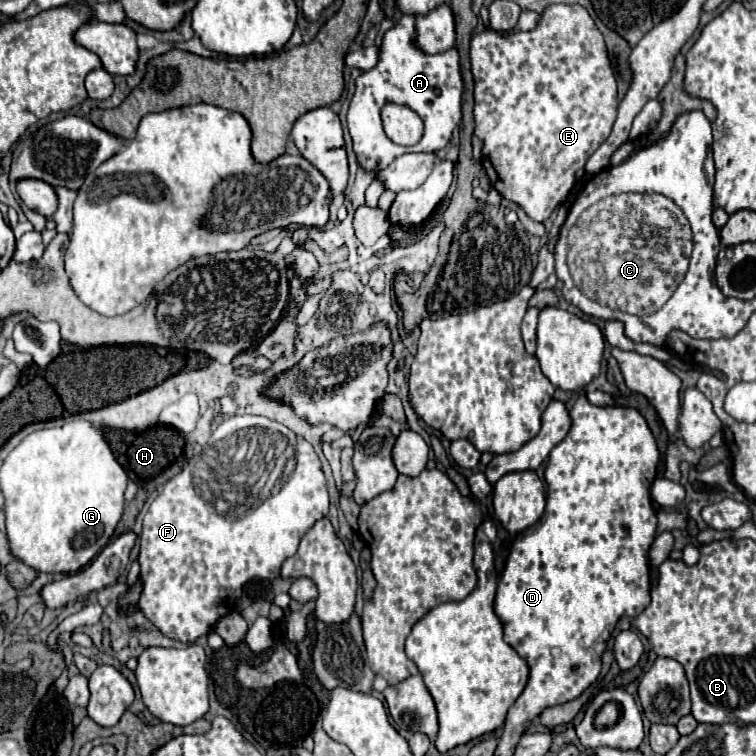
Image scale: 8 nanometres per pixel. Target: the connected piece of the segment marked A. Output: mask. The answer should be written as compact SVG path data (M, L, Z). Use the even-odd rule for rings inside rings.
M404 14L392 30L386 32L378 64L362 72L356 80L356 92L350 100L348 110L348 130L354 144L354 154L358 166L364 172L380 172L394 158L416 152L416 150L444 150L448 146L454 128L462 120L462 92L464 82L460 74L460 60L456 48L450 48L444 54L424 54L414 44L414 16ZM386 104L400 104L412 108L424 122L424 134L416 146L398 146L394 144L382 126L382 108Z

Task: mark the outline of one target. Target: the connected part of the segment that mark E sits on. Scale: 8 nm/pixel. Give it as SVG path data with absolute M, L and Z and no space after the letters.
M554 4L544 10L540 24L530 32L494 34L494 30L484 30L474 34L470 42L470 60L476 84L474 134L484 142L484 170L502 198L522 206L532 220L546 222L566 200L576 182L576 172L584 168L586 160L612 132L618 100L616 76L608 60L606 42L582 6Z

